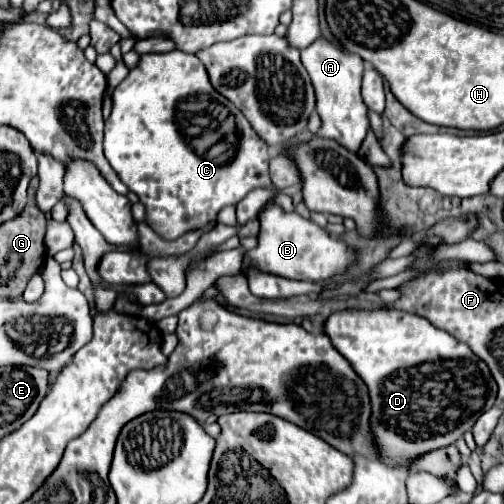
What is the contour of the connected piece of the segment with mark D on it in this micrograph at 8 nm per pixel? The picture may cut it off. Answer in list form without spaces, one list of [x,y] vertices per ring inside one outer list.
[[[340,311],[332,313],[324,325],[332,345],[350,361],[354,371],[366,381],[372,401],[372,431],[382,451],[382,463],[402,465],[436,447],[452,445],[458,437],[470,431],[472,423],[488,411],[498,393],[498,385],[488,365],[472,353],[466,343],[460,343],[450,333],[434,327],[428,319],[396,311]]]

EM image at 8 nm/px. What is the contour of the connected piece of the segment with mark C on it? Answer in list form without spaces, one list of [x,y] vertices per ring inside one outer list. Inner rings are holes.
[[[180,49],[168,53],[146,53],[140,63],[112,93],[112,113],[104,129],[104,153],[124,185],[146,205],[148,225],[164,239],[172,241],[190,229],[214,221],[224,205],[238,203],[252,189],[280,191],[268,175],[268,145],[256,135],[244,115],[228,103],[208,81],[206,67],[196,55]]]

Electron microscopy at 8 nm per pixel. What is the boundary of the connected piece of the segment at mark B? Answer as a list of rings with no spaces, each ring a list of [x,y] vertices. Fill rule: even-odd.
[[[270,199],[258,213],[260,233],[258,247],[246,251],[244,267],[254,263],[260,271],[288,277],[288,279],[304,279],[304,281],[328,281],[334,275],[342,273],[356,257],[346,247],[344,241],[332,237],[326,229],[318,227],[314,221],[300,217],[296,211],[284,211],[274,199]]]

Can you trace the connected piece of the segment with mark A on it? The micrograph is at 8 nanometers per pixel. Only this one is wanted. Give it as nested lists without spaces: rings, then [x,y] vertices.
[[[318,37],[302,51],[302,63],[310,73],[316,91],[316,111],[322,117],[322,127],[318,135],[334,139],[342,147],[356,153],[368,131],[368,117],[366,117],[368,109],[360,97],[364,59],[360,59],[360,55],[352,55],[350,51],[344,51],[342,47],[330,43],[324,37]]]

